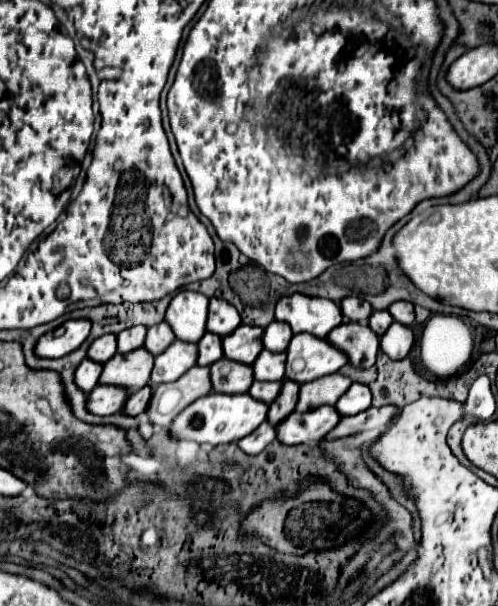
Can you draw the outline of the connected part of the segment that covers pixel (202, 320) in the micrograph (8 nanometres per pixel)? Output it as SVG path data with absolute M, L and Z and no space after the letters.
M180 291L168 305L166 323L172 327L176 339L196 343L206 333L208 297L194 291Z

